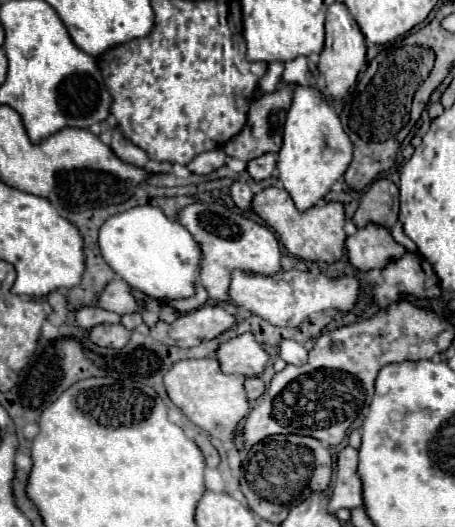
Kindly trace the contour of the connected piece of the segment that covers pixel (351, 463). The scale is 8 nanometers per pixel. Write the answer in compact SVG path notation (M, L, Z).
M346 446L338 456L338 474L336 484L332 488L330 510L340 508L360 508L364 506L362 498L362 480L358 476L358 452Z

